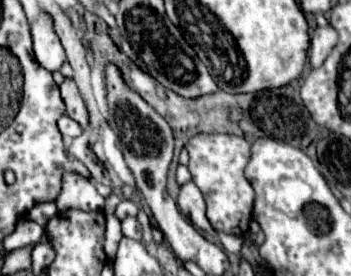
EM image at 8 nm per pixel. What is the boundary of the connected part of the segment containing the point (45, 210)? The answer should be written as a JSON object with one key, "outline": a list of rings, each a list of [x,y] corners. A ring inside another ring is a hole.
{"outline":[[[55,201],[40,203],[30,211],[30,213],[26,213],[22,219],[32,219],[32,221],[36,221],[38,225],[46,225],[46,223],[54,217],[58,213],[58,209],[56,209]]]}

